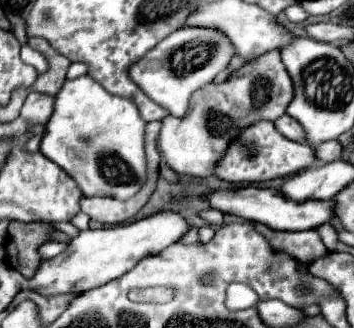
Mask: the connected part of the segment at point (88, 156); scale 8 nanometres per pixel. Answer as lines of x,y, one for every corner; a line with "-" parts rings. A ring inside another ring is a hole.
89,75
65,81
55,97
55,111
45,125
41,153
65,169
89,197
131,199
147,181
145,121
133,99
105,91

